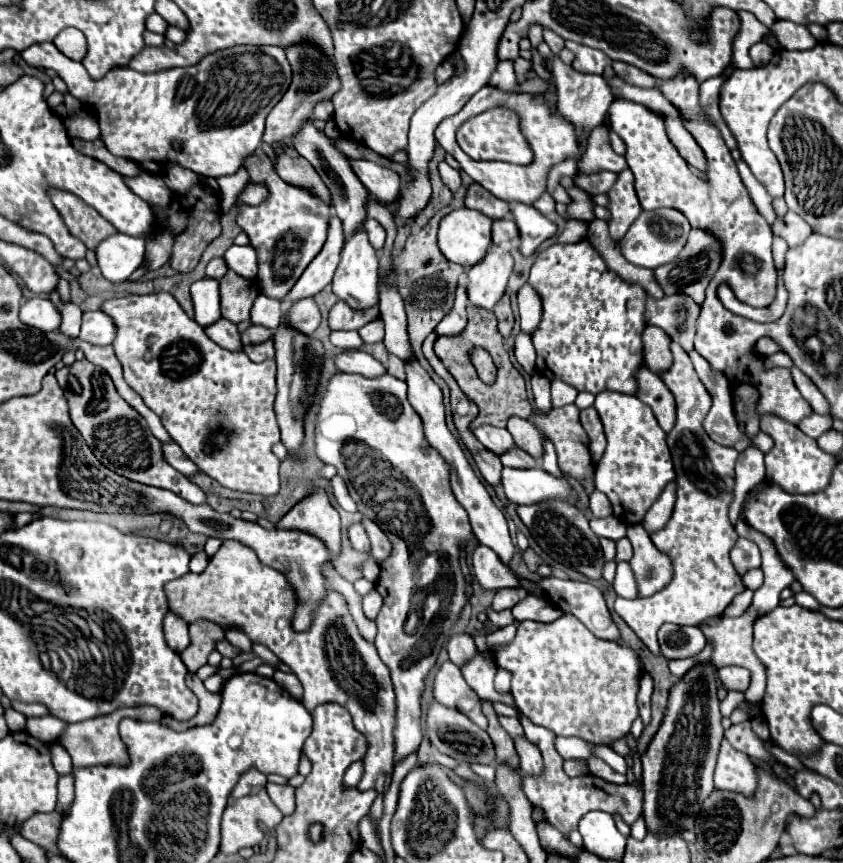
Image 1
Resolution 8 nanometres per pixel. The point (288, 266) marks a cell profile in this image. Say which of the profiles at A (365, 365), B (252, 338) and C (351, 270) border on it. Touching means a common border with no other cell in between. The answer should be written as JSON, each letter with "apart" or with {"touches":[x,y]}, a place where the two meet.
{"A":"apart","B":"apart","C":"apart"}

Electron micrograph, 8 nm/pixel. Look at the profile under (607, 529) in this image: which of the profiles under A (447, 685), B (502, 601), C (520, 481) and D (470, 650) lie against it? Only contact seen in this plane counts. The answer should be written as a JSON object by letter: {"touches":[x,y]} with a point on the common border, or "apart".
{"A":"apart","B":"apart","C":"apart","D":"apart"}

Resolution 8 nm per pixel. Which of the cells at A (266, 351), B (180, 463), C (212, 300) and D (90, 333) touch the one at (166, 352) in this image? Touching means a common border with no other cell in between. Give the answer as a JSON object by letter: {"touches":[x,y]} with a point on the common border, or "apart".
{"A":{"touches":[254,360]},"B":{"touches":[186,455]},"C":{"touches":[198,322]},"D":{"touches":[112,323]}}

